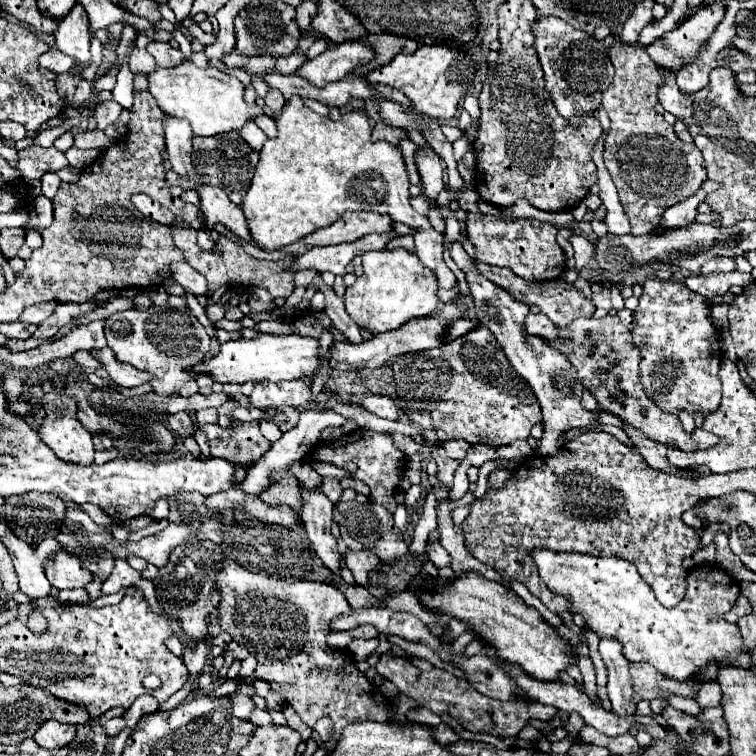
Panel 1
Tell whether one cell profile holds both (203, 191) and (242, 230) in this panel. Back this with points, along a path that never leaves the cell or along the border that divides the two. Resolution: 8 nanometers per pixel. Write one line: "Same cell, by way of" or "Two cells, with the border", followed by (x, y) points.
Same cell, by way of (218, 209)

